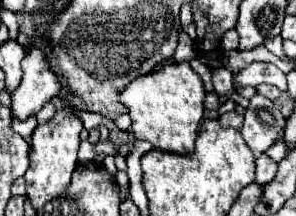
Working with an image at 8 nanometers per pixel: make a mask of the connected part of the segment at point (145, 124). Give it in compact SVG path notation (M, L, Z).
M183 61L159 65L149 75L137 77L125 87L119 101L123 101L123 105L129 109L129 117L133 121L131 129L137 139L149 141L159 151L191 155L195 137L203 123L205 95L207 91L201 77L191 69L187 61Z

